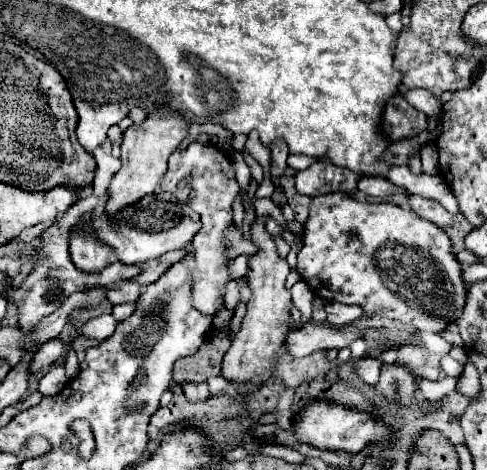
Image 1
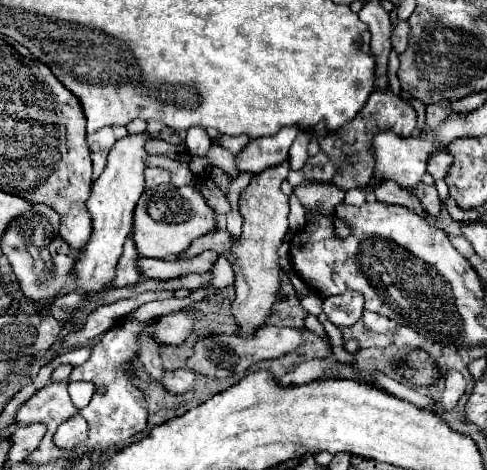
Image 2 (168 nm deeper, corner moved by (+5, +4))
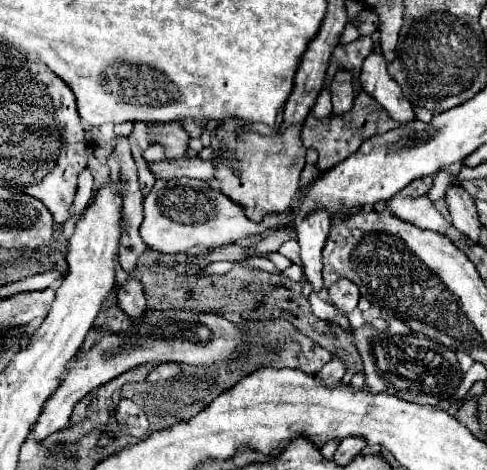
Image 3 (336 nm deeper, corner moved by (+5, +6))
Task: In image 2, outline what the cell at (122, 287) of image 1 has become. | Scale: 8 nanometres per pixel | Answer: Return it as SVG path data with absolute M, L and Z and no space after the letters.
M129 238L125 242L125 250L123 250L123 256L115 268L115 278L111 282L111 286L119 288L119 286L131 286L131 284L137 284L139 282L139 272L135 268L135 260L137 260L137 250L133 250L133 240Z

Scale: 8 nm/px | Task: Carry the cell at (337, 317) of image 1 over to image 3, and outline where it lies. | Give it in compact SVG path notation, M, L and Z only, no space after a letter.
M347 278L337 280L337 282L331 286L331 290L329 290L329 302L331 302L337 310L349 314L349 312L353 312L353 308L355 308L357 302L359 302L359 290L357 290L357 286L353 286L353 282L349 282Z

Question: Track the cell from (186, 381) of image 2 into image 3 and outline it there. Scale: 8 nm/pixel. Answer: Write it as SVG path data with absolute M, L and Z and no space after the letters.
M163 362L163 364L157 364L151 372L149 372L149 380L169 380L173 378L173 374L177 374L179 366L173 364L173 362Z

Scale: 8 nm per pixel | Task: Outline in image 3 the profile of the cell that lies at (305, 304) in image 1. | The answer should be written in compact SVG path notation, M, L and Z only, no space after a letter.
M333 356L331 362L321 370L321 382L325 382L327 388L335 388L341 382L343 374L345 374L343 362L337 356Z

